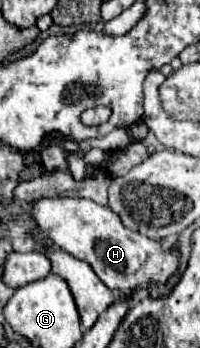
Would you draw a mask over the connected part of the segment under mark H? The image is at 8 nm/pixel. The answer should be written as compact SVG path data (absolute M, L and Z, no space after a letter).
M43 198L35 202L33 218L53 244L73 254L75 258L89 262L101 282L117 292L121 300L131 300L141 290L151 290L155 284L167 284L171 274L175 274L179 268L181 252L177 246L163 248L161 240L153 240L135 230L129 230L123 226L119 214L115 214L109 206L95 204L93 200Z

